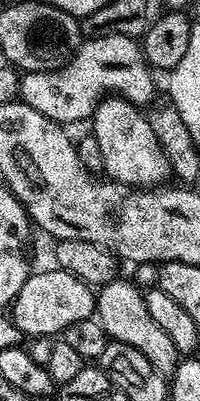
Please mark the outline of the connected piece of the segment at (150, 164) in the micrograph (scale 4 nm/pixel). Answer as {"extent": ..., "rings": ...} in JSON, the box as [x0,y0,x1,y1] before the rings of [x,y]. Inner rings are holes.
{"extent":[90,97,170,189],"rings":[[[105,97],[92,113],[90,134],[98,141],[104,162],[102,171],[108,174],[105,176],[109,180],[128,189],[152,189],[163,184],[164,178],[169,178],[170,168],[164,154],[160,152],[154,129],[150,129],[147,118],[136,111],[139,110],[135,103],[119,97]]]}

